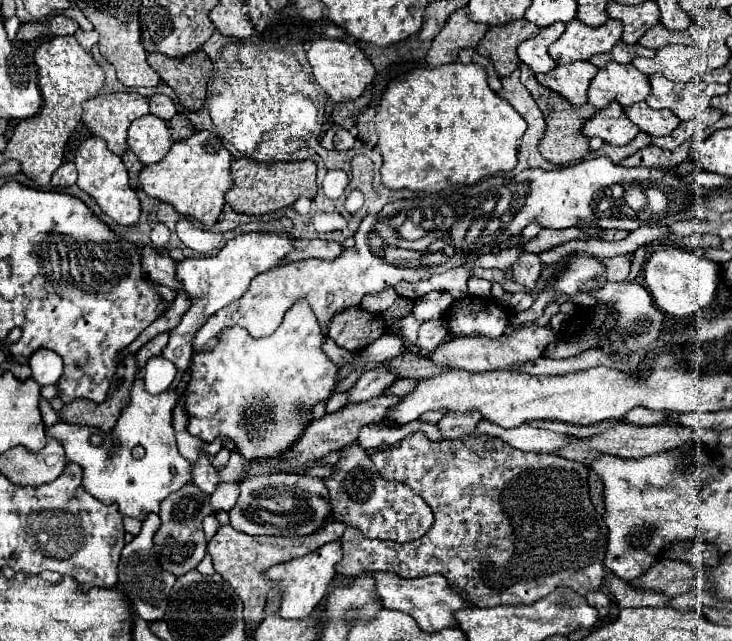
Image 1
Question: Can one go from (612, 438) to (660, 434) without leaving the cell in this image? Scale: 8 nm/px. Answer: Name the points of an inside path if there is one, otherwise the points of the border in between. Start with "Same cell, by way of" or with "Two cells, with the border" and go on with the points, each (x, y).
Same cell, by way of (652, 434)

